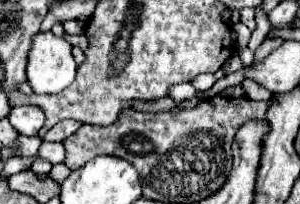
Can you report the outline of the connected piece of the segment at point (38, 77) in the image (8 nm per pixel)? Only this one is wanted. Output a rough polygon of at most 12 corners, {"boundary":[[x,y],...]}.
{"boundary":[[52,32],[32,38],[26,78],[36,94],[74,80],[72,46]]}

